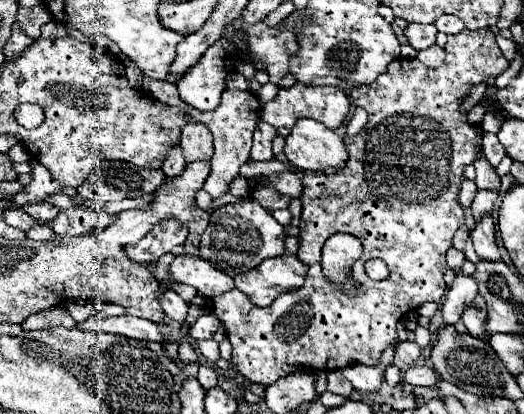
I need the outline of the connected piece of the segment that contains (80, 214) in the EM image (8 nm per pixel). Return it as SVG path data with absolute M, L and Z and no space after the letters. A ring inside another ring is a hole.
M74 199L74 207L60 211L54 221L48 221L46 225L58 233L58 235L82 235L92 229L104 229L114 221L114 215L108 215L104 211L92 211L82 209L78 199Z

